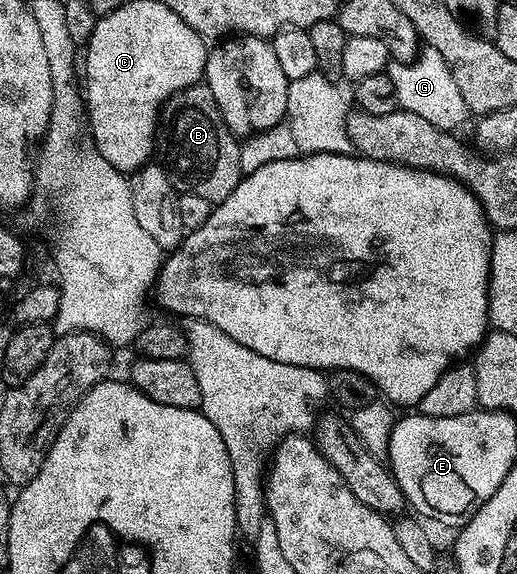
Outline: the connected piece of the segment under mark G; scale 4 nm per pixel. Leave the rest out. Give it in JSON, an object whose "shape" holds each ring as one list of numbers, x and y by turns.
{"shape":[[424,45,421,46,420,54,411,63,393,62,387,68,386,74,390,81,394,81,394,93,397,104,403,110,410,113,418,113,430,125,438,125,438,129,455,132,456,127,464,123,464,118,469,118,470,112,462,92,454,82,454,73,450,73,448,63,438,53,438,49]]}

